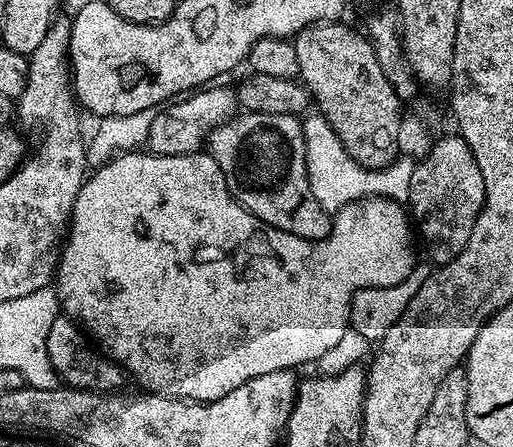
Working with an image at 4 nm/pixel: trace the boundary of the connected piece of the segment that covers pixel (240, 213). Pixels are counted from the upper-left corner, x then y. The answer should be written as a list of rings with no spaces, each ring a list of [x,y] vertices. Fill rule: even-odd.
[[[132,151],[112,157],[84,180],[77,195],[77,203],[71,212],[71,224],[59,254],[59,267],[53,285],[58,292],[62,312],[70,317],[106,356],[116,361],[124,374],[131,376],[132,373],[136,383],[140,385],[140,390],[159,393],[162,397],[180,397],[189,402],[216,401],[229,395],[233,387],[241,387],[241,383],[257,379],[257,375],[269,375],[269,371],[278,369],[295,369],[300,367],[299,365],[309,364],[310,361],[312,364],[318,362],[319,357],[325,355],[325,351],[340,348],[344,344],[343,336],[349,333],[350,303],[354,293],[363,288],[393,287],[401,283],[417,264],[415,245],[417,249],[408,210],[390,197],[362,197],[360,201],[342,205],[334,214],[329,236],[324,241],[310,241],[289,231],[273,229],[257,220],[229,191],[225,175],[211,158],[210,152],[158,157],[150,151]]]

